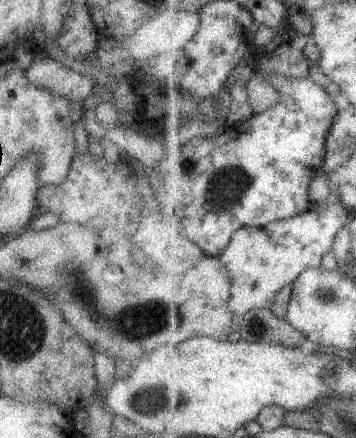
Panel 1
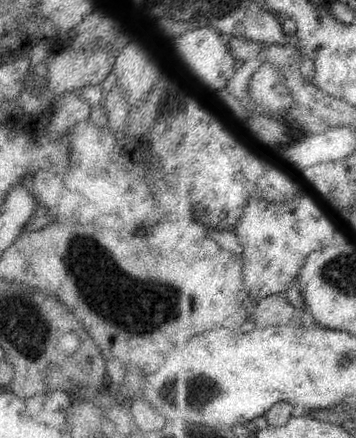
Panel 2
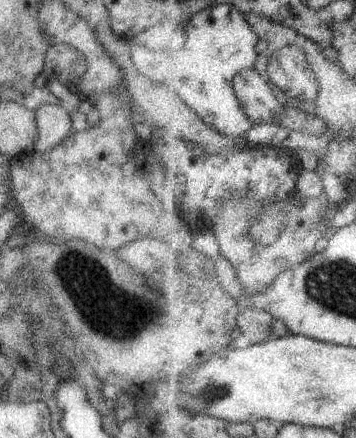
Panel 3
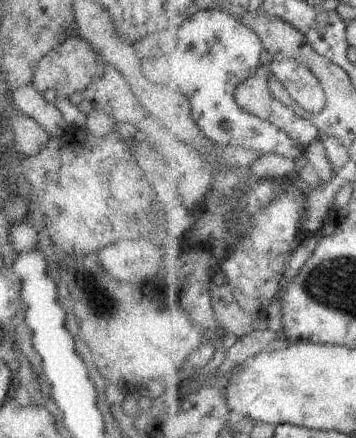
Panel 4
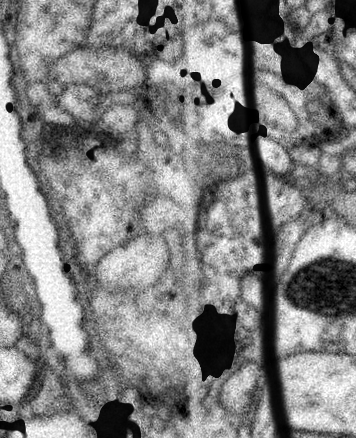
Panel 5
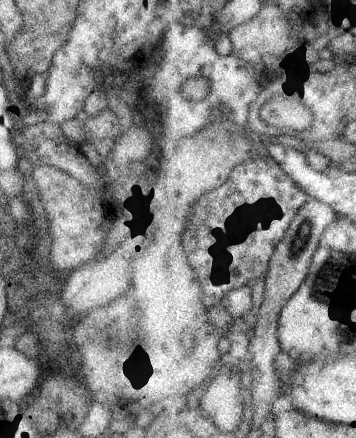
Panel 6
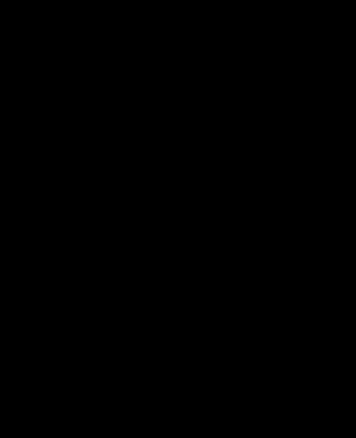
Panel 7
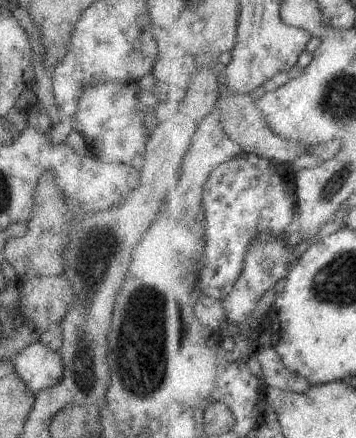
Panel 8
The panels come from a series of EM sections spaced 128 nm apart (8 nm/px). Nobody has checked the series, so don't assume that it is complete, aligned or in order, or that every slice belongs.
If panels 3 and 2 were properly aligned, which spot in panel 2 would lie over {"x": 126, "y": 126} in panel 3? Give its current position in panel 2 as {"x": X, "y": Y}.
{"x": 143, "y": 108}

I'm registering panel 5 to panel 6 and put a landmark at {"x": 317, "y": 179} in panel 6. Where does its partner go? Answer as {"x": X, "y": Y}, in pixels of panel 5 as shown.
{"x": 301, "y": 182}

